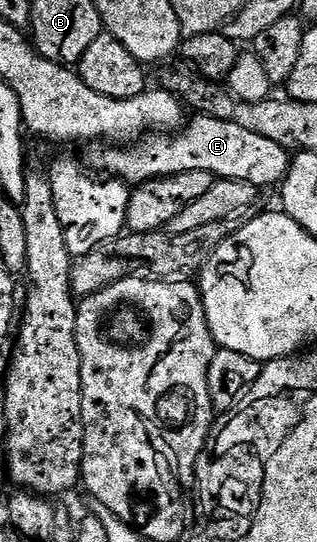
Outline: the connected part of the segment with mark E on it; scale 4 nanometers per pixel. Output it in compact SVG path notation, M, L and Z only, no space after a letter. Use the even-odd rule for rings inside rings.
M195 114L194 120L187 122L177 133L150 133L133 145L107 145L102 141L89 144L84 163L91 172L105 173L121 179L127 185L147 183L165 175L184 173L192 169L211 171L218 179L248 181L260 189L281 184L290 169L291 152L285 151L276 141L260 137L232 125L232 121L220 121L216 117ZM94 170L94 171L93 171ZM106 171L106 172L98 172Z

